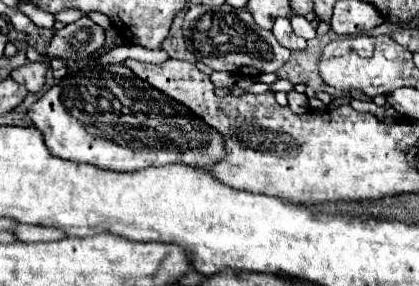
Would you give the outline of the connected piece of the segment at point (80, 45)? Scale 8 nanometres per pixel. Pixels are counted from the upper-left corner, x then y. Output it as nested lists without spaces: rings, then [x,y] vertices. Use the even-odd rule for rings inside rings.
[[[83,16],[77,22],[67,24],[63,30],[55,32],[45,50],[45,56],[59,60],[83,60],[103,46],[103,32],[105,30],[101,26]]]

